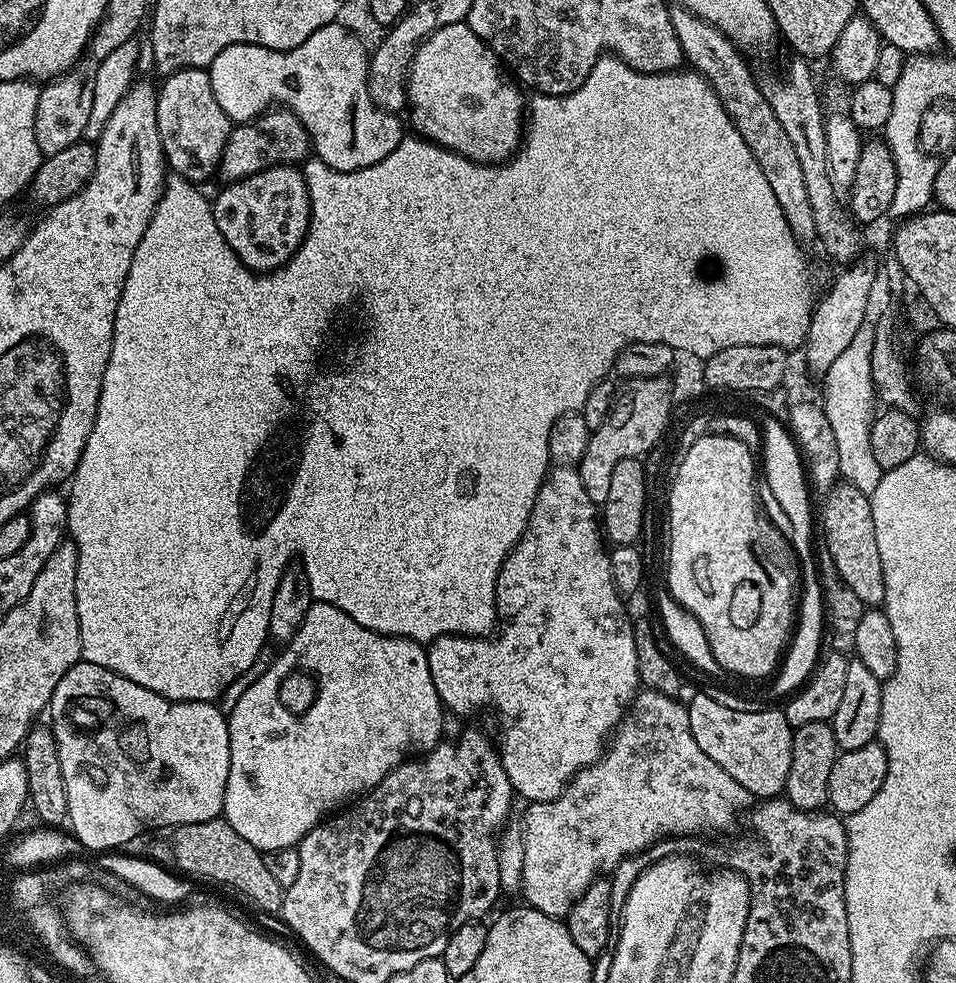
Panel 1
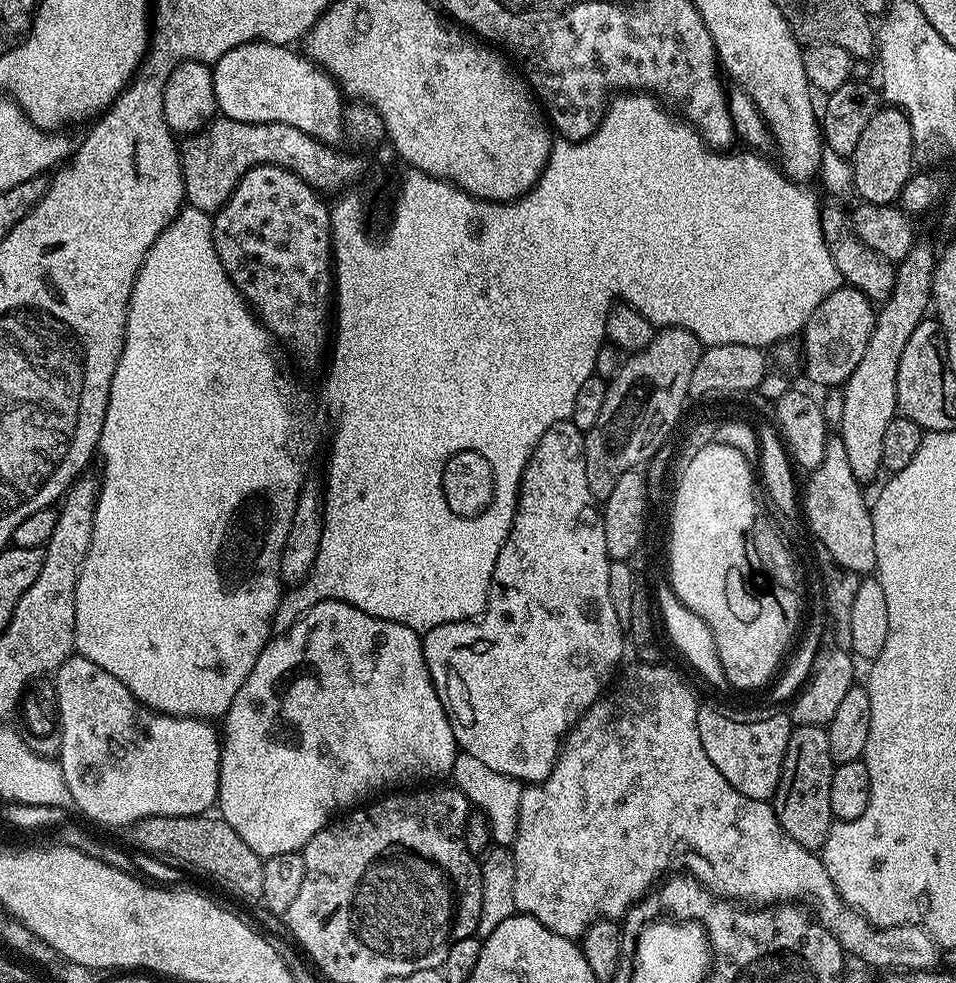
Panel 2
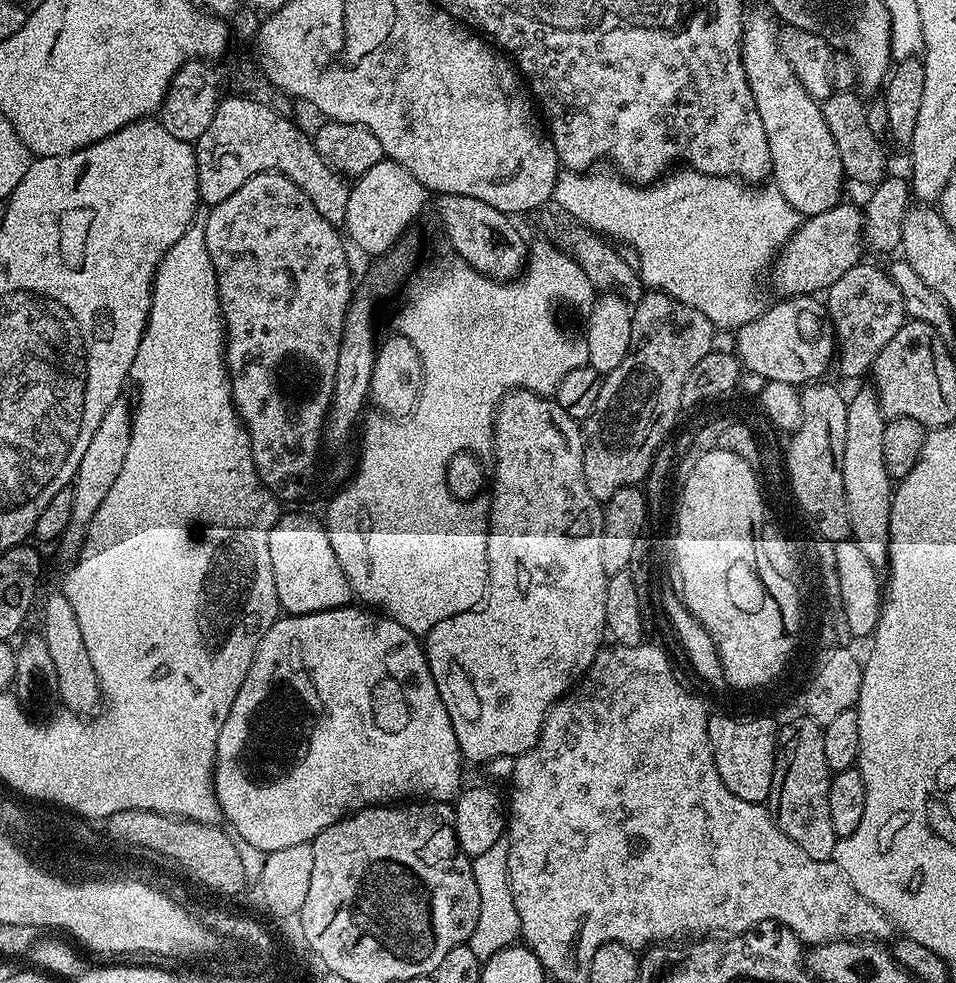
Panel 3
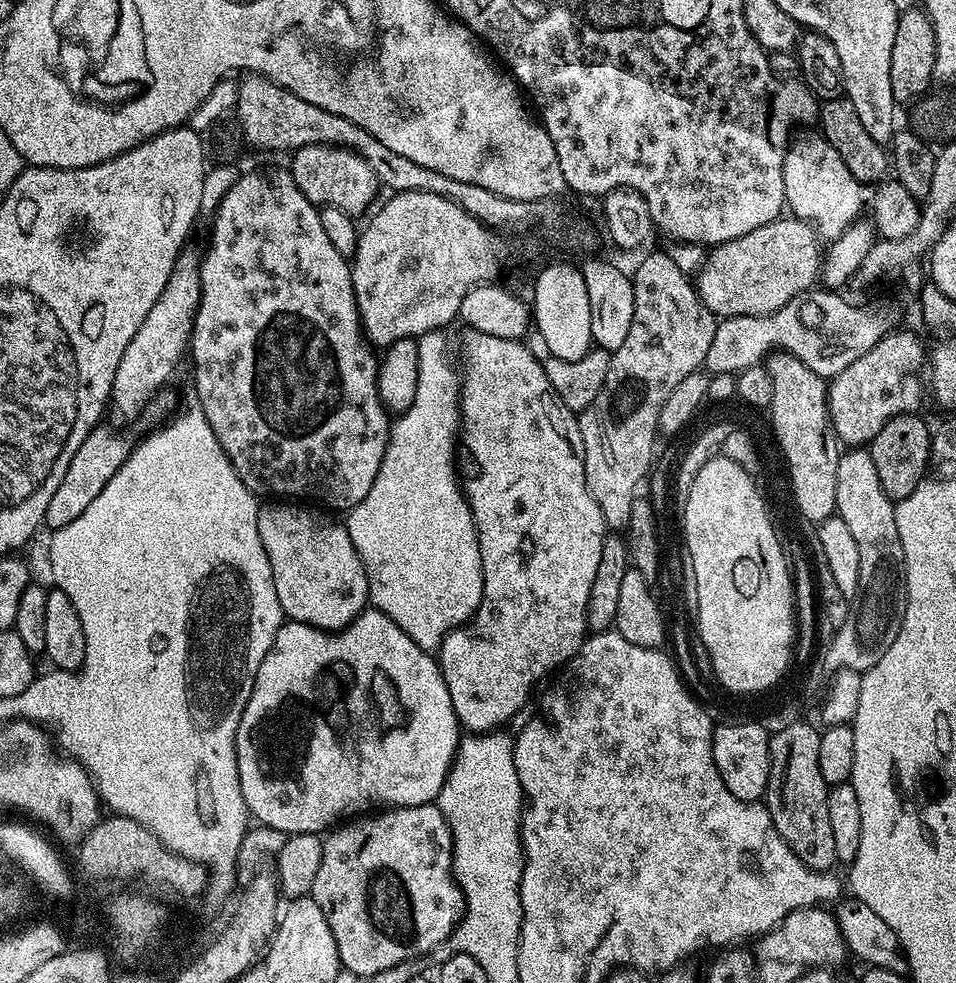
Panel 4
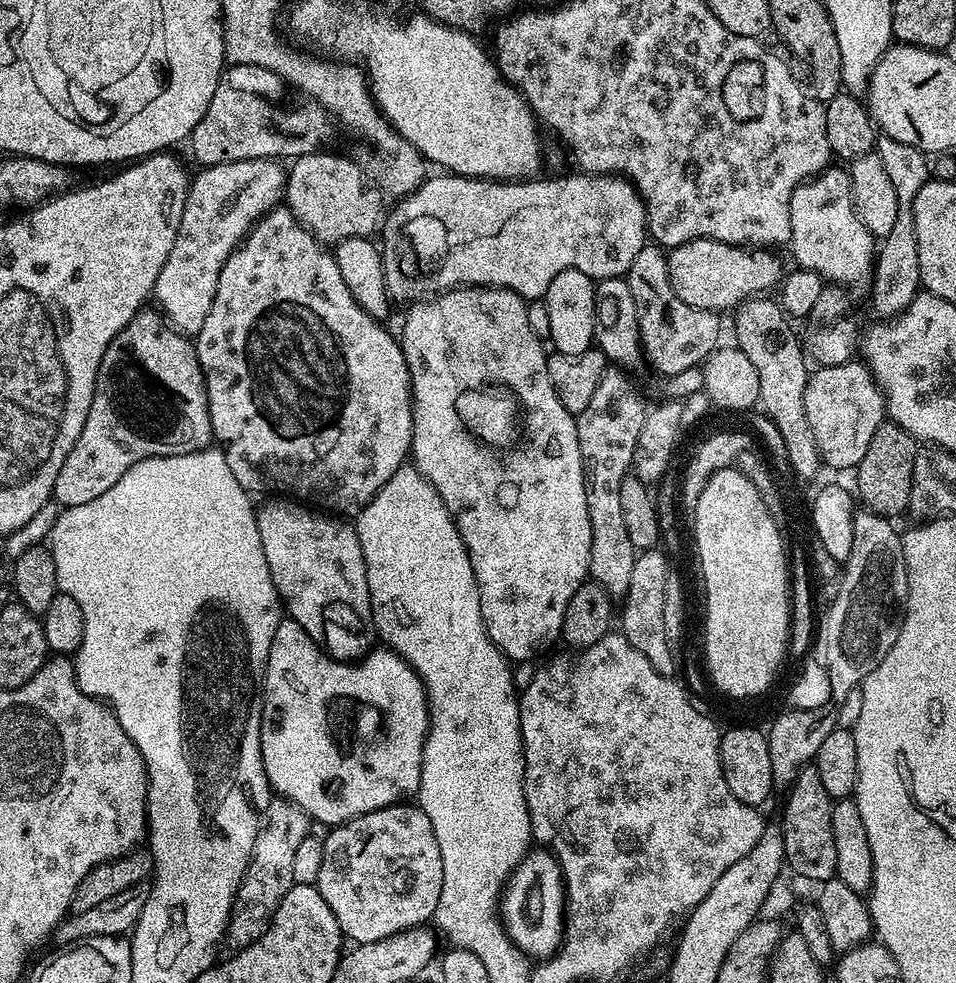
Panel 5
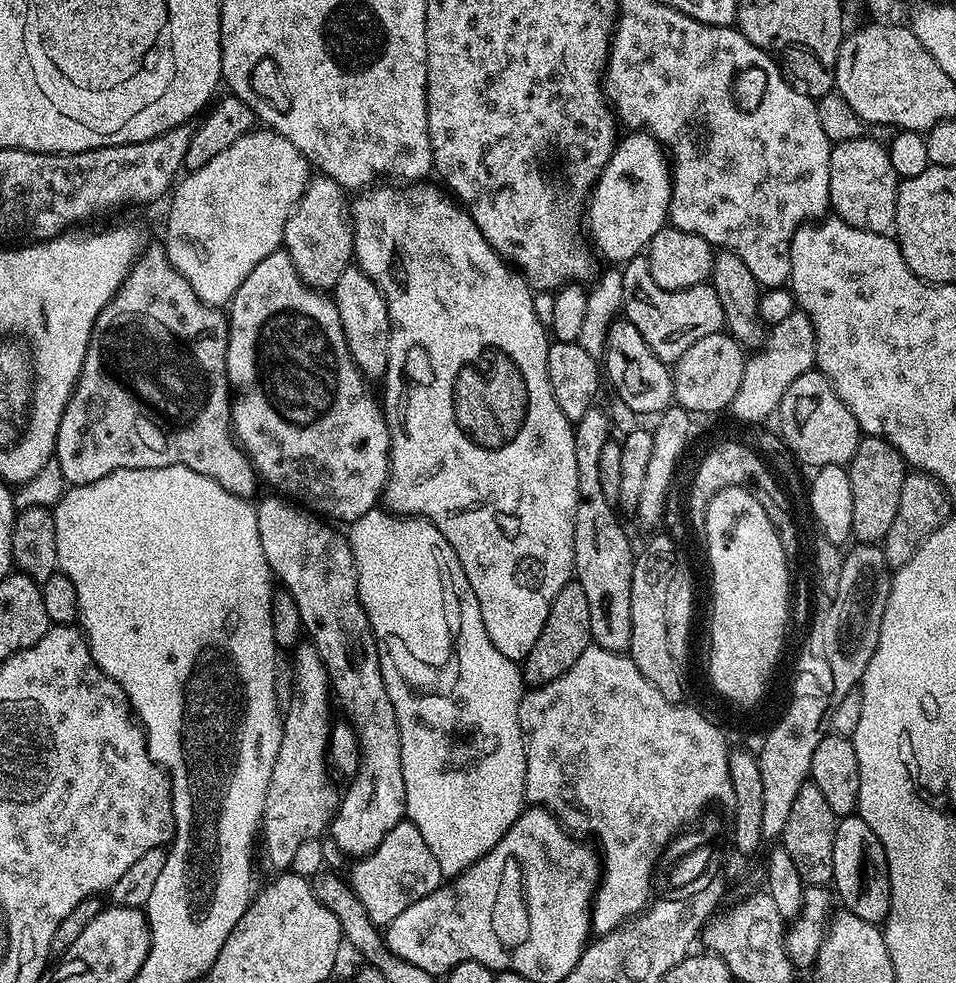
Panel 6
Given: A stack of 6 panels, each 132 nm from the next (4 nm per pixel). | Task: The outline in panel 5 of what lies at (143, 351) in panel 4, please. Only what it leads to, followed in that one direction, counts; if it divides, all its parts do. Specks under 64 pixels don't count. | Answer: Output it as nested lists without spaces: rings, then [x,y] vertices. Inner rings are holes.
[[[276,160],[226,162],[201,167],[200,173],[191,177],[182,222],[178,222],[178,234],[174,238],[174,246],[170,246],[170,258],[166,258],[166,266],[162,266],[162,274],[158,274],[154,289],[155,307],[176,331],[195,334],[202,330],[202,322],[206,322],[206,314],[210,314],[210,306],[214,302],[218,274],[222,266],[226,266],[226,258],[230,258],[252,225],[281,203],[286,172],[278,165]]]

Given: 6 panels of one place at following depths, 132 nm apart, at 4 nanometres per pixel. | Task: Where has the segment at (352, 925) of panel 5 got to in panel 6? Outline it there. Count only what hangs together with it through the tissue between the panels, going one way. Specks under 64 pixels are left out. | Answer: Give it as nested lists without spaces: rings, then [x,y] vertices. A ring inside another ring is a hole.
[[[411,820],[400,821],[390,834],[378,842],[378,846],[368,855],[359,857],[352,868],[350,885],[354,894],[361,900],[366,914],[378,926],[387,926],[406,906],[414,906],[422,898],[426,898],[436,888],[440,887],[442,877],[438,858],[430,854],[430,846],[426,846],[426,838],[414,826]]]

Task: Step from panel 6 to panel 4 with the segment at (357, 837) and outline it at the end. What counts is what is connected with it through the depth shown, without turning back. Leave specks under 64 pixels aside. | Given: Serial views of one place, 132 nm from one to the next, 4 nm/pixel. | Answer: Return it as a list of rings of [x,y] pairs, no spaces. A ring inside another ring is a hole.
[[[300,502],[265,503],[258,514],[258,538],[262,538],[266,558],[270,558],[274,590],[278,590],[278,602],[285,617],[298,624],[313,624],[315,628],[339,630],[348,627],[365,611],[369,603],[368,579],[358,558],[358,550],[354,550],[354,542],[350,542],[347,527],[343,523],[335,524],[331,515],[328,517],[323,514],[328,515]]]

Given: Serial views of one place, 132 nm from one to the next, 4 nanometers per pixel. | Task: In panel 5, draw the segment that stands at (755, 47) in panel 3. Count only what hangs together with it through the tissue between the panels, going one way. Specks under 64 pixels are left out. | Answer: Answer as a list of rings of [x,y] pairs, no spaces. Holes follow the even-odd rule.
[[[829,166],[796,187],[790,198],[790,249],[799,267],[814,270],[828,284],[864,290],[873,276],[877,247],[877,237],[862,226],[854,210],[850,178],[843,167]]]

